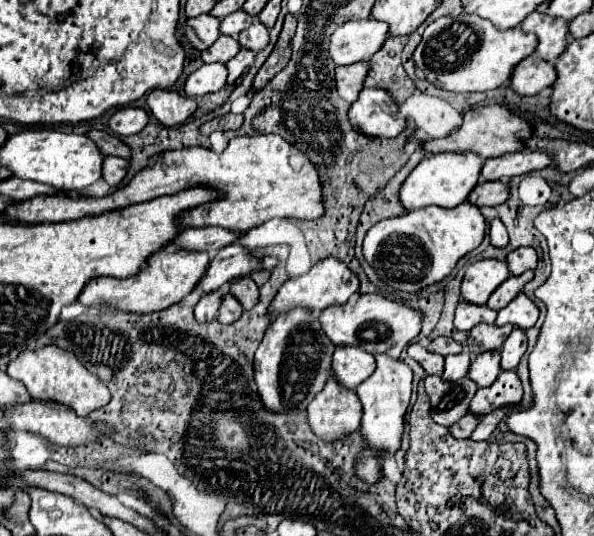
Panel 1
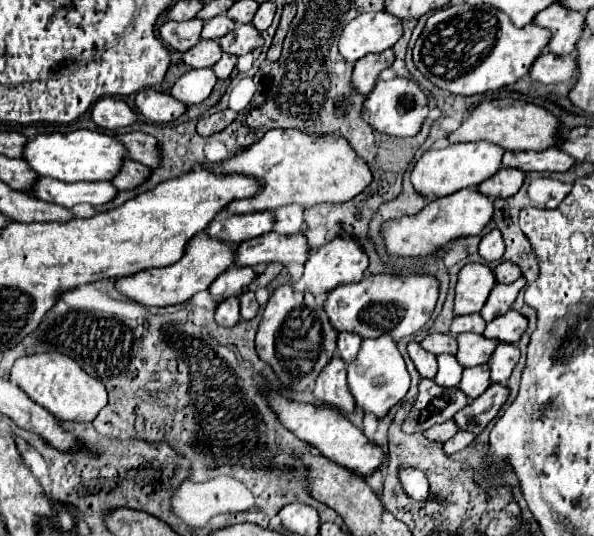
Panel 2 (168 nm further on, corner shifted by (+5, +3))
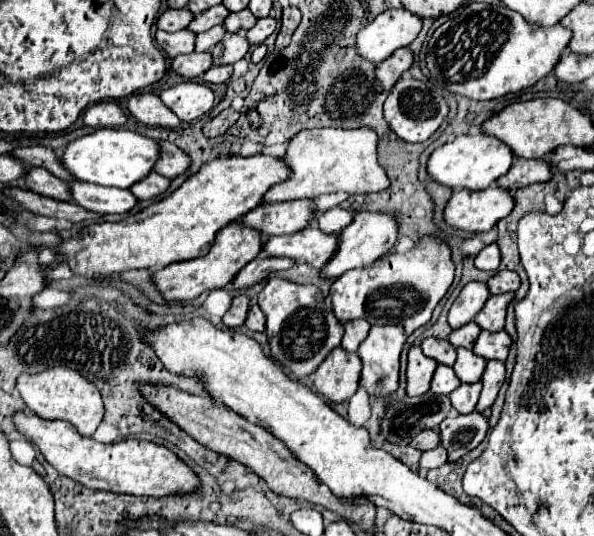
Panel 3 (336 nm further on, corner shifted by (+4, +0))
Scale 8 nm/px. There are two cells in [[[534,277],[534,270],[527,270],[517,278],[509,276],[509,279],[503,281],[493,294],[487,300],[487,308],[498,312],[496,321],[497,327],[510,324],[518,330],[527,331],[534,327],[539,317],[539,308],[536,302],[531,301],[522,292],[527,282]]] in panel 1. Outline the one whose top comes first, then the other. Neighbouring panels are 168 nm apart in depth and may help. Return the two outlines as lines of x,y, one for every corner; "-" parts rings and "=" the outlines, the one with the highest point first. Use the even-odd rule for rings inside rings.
527,270
524,274
518,275
517,278
509,276
509,279
503,281
497,289
493,290
493,294
487,300
487,308
495,312
508,307
517,295
522,293
523,287
527,282
531,281
534,277
534,270
=
522,292
517,295
516,299
513,299
513,302
508,307
498,311
494,324
497,324
497,327
510,324
510,326
518,328
518,330
527,331
527,329
531,329
537,323
539,313
536,302
528,299

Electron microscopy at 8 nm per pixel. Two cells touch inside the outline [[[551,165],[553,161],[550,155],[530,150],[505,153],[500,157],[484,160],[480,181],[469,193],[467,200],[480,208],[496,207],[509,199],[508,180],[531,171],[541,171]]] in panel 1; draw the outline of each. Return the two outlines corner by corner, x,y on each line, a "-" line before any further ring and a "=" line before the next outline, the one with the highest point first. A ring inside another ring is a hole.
542,151
505,153
500,157
484,160
480,181
510,180
531,171
541,171
551,165
553,165
552,157
543,154
=
508,180
478,181
477,186
469,193
467,200
480,208
496,207
509,199
509,185

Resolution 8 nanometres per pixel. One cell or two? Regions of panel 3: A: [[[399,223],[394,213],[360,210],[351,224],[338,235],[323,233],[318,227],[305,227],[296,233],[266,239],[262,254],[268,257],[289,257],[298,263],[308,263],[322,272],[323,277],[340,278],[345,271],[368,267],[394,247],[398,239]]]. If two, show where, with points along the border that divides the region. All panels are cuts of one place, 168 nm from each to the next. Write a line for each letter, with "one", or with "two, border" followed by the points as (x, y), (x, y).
A: two, border (338, 236), (337, 248), (321, 270)

